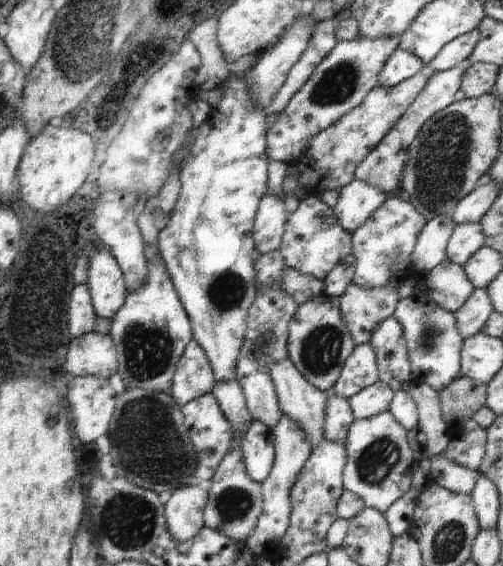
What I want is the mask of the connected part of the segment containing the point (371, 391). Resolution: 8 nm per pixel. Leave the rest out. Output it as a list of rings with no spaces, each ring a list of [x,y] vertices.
[[[381,380],[361,390],[349,400],[353,417],[367,419],[389,409],[394,390]]]

